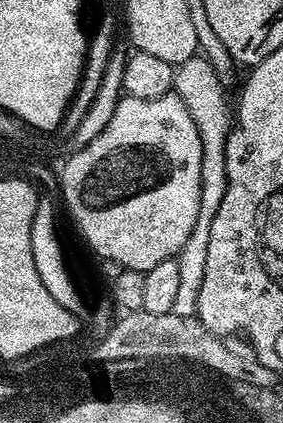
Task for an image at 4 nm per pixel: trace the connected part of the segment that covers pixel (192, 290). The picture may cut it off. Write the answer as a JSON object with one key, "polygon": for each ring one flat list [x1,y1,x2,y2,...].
{"polygon":[[193,56,176,66,174,93,182,99,194,116,194,124,198,124,198,136,202,136,202,200,198,208,198,220,194,224,194,232,190,232,190,240,186,240,176,258,178,293,174,296,172,313,187,318,196,317,198,292,202,292,202,276,206,276,206,251,210,245,210,226,228,187,226,140,232,130,234,110,230,102,228,106,228,94,224,90,227,90,225,83,221,82,218,72,214,72,208,58]]}

